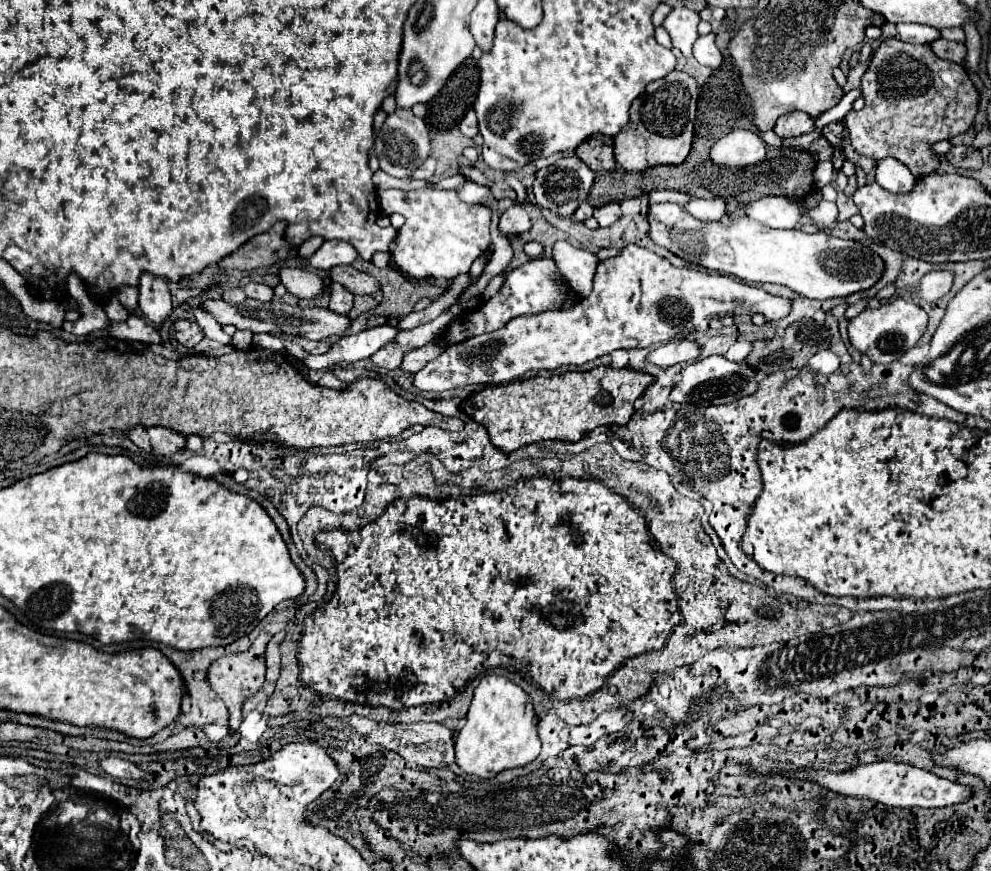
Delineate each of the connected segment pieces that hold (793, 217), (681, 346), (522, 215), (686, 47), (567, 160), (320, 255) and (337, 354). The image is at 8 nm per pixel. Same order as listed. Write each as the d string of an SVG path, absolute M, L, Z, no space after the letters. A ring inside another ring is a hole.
M784 196L760 198L746 204L746 214L768 228L796 228L802 220L802 214L798 214L798 202Z
M670 340L670 342L658 346L656 350L652 350L646 356L646 360L656 364L656 366L668 368L674 364L692 362L692 360L696 360L698 354L700 354L700 346L696 342L692 342L692 340Z
M520 204L510 206L500 216L500 230L502 230L504 236L508 236L508 234L522 234L522 232L530 230L530 216L528 216L528 212Z
M684 6L680 8L672 8L670 14L664 18L664 28L672 38L672 46L678 48L686 58L692 56L692 44L698 38L698 26L700 16Z
M564 156L556 164L546 166L546 168L536 172L532 190L534 190L534 196L536 196L536 204L540 208L554 210L562 218L572 218L574 210L586 200L592 182L594 182L594 172L580 158L576 158L576 156Z
M326 240L308 262L316 270L330 270L340 264L352 264L356 260L356 256L358 256L358 252L348 242Z
M388 324L378 326L378 328L368 328L358 334L340 338L324 354L318 354L318 356L306 354L302 358L302 364L310 370L326 370L326 368L332 368L338 364L358 362L358 360L370 358L374 352L378 352L386 344L392 344L396 340L396 334L398 334L398 330Z

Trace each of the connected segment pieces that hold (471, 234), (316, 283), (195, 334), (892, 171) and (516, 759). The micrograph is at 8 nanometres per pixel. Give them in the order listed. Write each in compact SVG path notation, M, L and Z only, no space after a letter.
M422 188L422 190L380 190L378 204L382 214L398 212L406 218L406 224L398 230L398 242L394 242L392 260L396 268L404 272L408 278L438 278L438 276L458 276L466 274L472 262L490 246L490 210L482 204L470 206L464 204L454 190L440 190L440 188Z
M282 268L280 280L286 292L290 292L300 300L316 300L324 292L322 276L304 268Z
M179 320L174 323L175 340L188 349L193 349L204 338L196 322Z
M884 158L876 162L876 182L894 194L908 194L916 186L912 172L894 158Z
M490 674L476 686L470 710L466 714L466 724L456 736L456 764L466 774L494 778L502 770L520 768L534 762L540 754L536 724L538 718L528 694L506 676Z

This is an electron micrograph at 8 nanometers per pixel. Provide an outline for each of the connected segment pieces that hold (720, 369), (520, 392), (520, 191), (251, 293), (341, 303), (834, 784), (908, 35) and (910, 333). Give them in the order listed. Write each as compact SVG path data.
M708 356L694 364L688 364L680 370L680 380L674 384L670 392L672 402L686 402L696 406L712 406L712 404L728 404L738 398L752 394L758 384L754 380L756 372L742 362L730 362L724 356Z
M598 366L588 372L566 372L560 376L534 376L520 382L508 382L500 386L486 386L474 392L468 400L470 404L482 400L484 406L472 410L470 404L466 412L488 432L492 446L500 452L514 452L522 446L562 440L578 442L584 434L604 424L624 426L634 414L634 402L642 396L644 388L654 382L654 376L632 372L628 368L614 370L610 366Z
M504 174L504 181L506 184L508 184L511 188L514 189L517 194L518 201L521 204L526 205L526 188L523 186L523 184L510 174Z
M250 282L244 286L244 292L248 298L254 298L254 300L260 300L260 302L270 302L272 296L274 296L274 290L266 284L256 284L256 282Z
M332 284L332 294L330 294L330 304L328 308L336 314L348 314L352 310L354 296L342 286L342 284Z
M874 762L874 764L864 764L848 772L798 772L798 774L788 774L796 780L812 780L824 790L832 790L838 794L846 796L856 796L856 798L868 798L886 806L904 806L904 808L940 808L940 806L950 806L958 802L968 802L972 796L972 788L964 786L960 782L950 782L946 778L940 778L928 770L904 764L904 762Z
M896 24L896 30L898 30L900 40L906 40L906 42L930 44L932 40L940 38L938 30L934 30L930 26L924 26L924 24Z
M898 298L874 310L866 308L856 318L852 318L848 324L848 338L850 338L850 344L862 354L866 354L872 362L890 364L898 360L906 350L916 346L916 342L926 330L926 324L928 324L928 316L918 304Z

